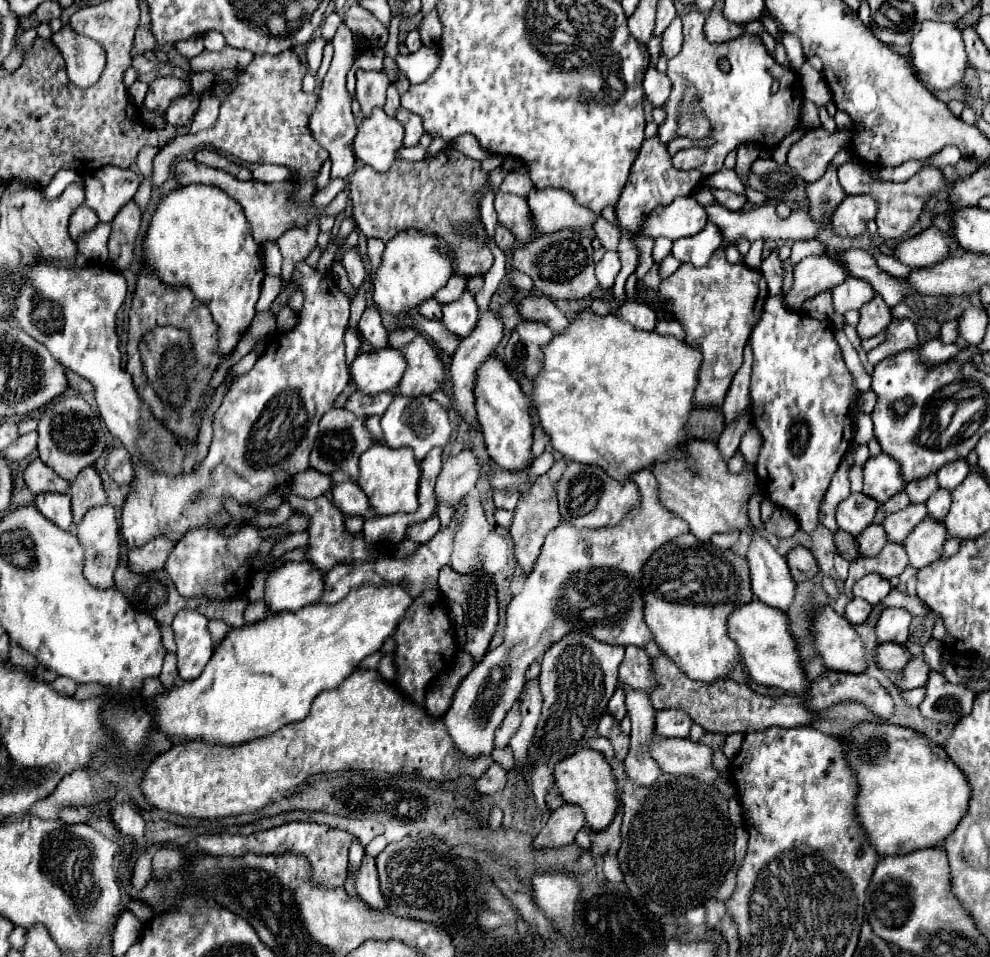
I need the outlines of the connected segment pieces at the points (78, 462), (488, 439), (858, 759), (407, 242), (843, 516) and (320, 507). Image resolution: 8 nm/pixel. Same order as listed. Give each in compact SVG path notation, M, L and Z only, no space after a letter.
M78 396L62 398L40 418L38 424L40 460L68 484L76 480L82 468L94 464L104 454L104 448L106 448L106 430L84 398Z
M492 356L492 360L486 360L484 368L478 370L476 376L476 414L482 428L482 436L488 448L490 458L510 472L524 472L532 466L532 404L522 392L520 384L512 378L508 368L504 368L504 362L498 356Z
M860 722L842 742L846 760L848 764L852 764L860 784L856 804L858 820L880 856L898 856L914 852L916 848L940 846L942 840L946 840L966 816L972 798L968 780L964 778L960 768L944 756L944 748L936 746L924 734L894 724Z
M416 230L400 232L386 244L386 250L382 254L382 266L374 276L374 304L378 310L394 318L408 316L410 310L432 298L436 290L440 290L448 282L450 274L452 264L442 240Z
M852 492L838 508L836 508L836 522L842 530L852 536L858 536L874 522L878 510L878 502L862 492Z
M286 484L280 486L280 490L288 496L288 502L292 504L294 510L304 512L304 514L310 516L310 528L308 528L308 532L310 532L308 560L310 560L312 564L316 564L316 568L320 568L322 572L328 572L328 570L330 570L334 564L338 564L338 562L366 560L368 554L370 554L370 550L374 550L372 554L386 554L386 552L390 552L390 546L368 546L368 544L364 544L362 534L350 536L350 534L344 530L344 514L342 514L336 506L332 506L332 504L326 500L326 496L320 496L320 498L316 498L316 500L300 500L298 496L292 496L292 494L290 494L290 490L288 490Z

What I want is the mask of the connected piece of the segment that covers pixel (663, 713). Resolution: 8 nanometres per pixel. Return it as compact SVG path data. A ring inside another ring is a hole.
M678 708L660 710L656 716L656 732L664 738L688 738L692 724L692 718Z

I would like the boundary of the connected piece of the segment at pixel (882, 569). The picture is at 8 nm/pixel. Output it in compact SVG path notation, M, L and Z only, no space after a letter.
M890 542L888 546L884 546L884 552L880 552L880 556L860 558L850 564L850 574L844 582L844 594L848 600L852 600L854 598L852 586L866 574L880 574L882 578L890 580L890 578L900 576L906 566L908 566L908 556L906 556L904 546Z

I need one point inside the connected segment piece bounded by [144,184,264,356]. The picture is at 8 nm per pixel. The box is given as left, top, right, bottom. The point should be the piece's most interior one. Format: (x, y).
(199, 237)

